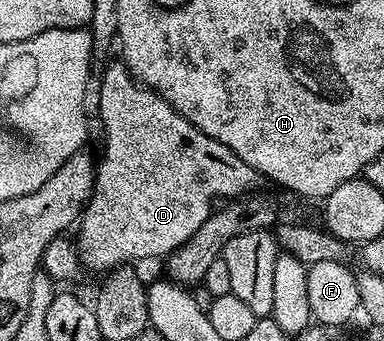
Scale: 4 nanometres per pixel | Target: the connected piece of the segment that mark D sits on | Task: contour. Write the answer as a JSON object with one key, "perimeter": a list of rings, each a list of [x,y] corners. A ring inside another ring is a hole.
{"perimeter":[[[116,63],[111,65],[101,76],[101,93],[97,96],[97,108],[101,111],[101,124],[105,127],[105,149],[101,152],[101,160],[99,156],[95,164],[97,179],[93,182],[93,196],[89,203],[85,205],[85,210],[81,213],[80,221],[75,228],[75,231],[77,231],[77,236],[75,235],[77,257],[81,259],[82,265],[88,271],[90,268],[93,272],[102,271],[101,273],[118,266],[132,265],[134,263],[132,260],[141,260],[144,256],[168,257],[170,252],[175,251],[179,246],[183,246],[183,242],[187,242],[187,238],[191,238],[191,234],[195,234],[195,230],[199,230],[199,226],[203,226],[203,222],[209,217],[209,213],[214,211],[215,203],[213,204],[213,199],[216,196],[229,196],[225,198],[244,197],[256,189],[253,187],[256,186],[257,180],[259,181],[259,173],[251,166],[247,166],[247,162],[243,162],[243,158],[239,158],[239,154],[227,150],[227,146],[223,146],[223,142],[203,134],[203,130],[199,130],[191,121],[183,118],[183,114],[175,111],[160,94],[154,92],[152,88],[146,88],[141,81],[133,77],[124,63]]]}

